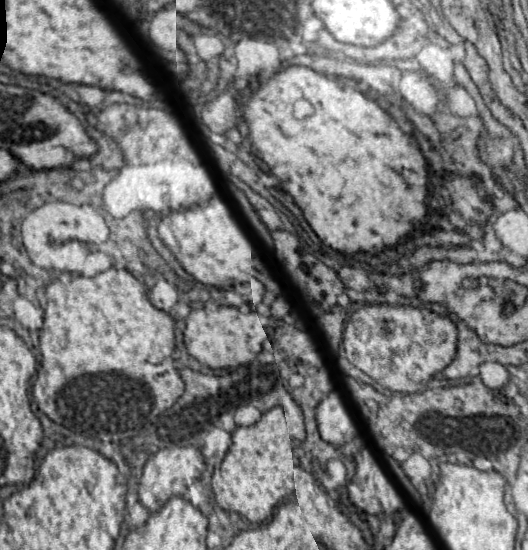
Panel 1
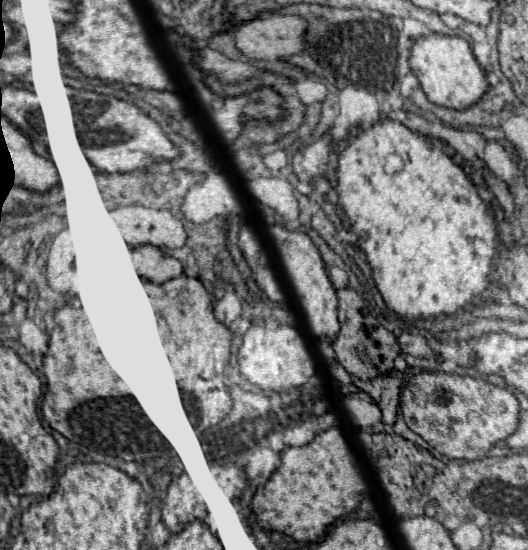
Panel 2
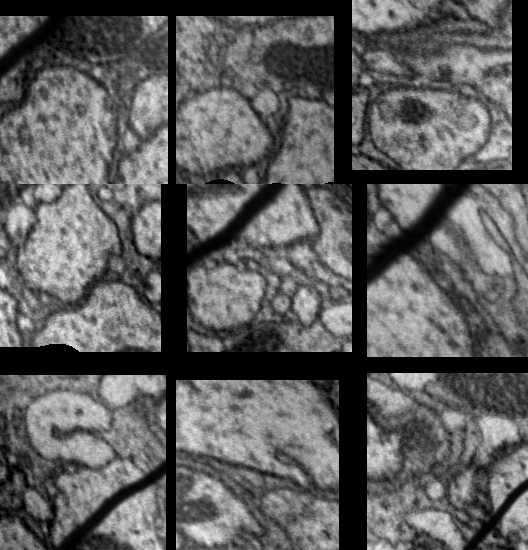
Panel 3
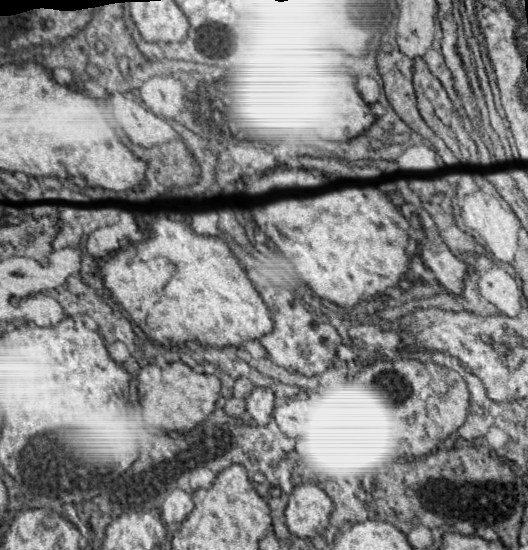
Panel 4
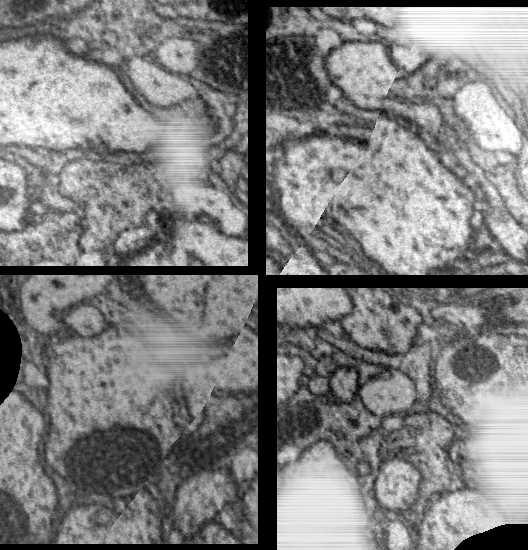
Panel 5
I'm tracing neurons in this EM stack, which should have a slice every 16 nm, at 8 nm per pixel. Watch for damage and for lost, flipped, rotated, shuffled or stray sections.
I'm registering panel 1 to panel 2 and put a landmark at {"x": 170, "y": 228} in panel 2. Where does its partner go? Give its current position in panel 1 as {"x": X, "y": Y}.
{"x": 93, "y": 223}

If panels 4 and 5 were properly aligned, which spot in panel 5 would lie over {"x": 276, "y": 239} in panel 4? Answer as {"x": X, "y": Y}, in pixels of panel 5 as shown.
{"x": 342, "y": 220}

